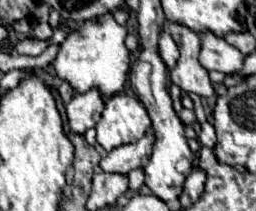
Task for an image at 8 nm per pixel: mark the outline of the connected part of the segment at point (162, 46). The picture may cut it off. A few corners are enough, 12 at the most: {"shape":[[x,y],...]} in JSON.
{"shape":[[161,33],[159,53],[167,63],[173,69],[179,51],[175,49],[171,35]]}

